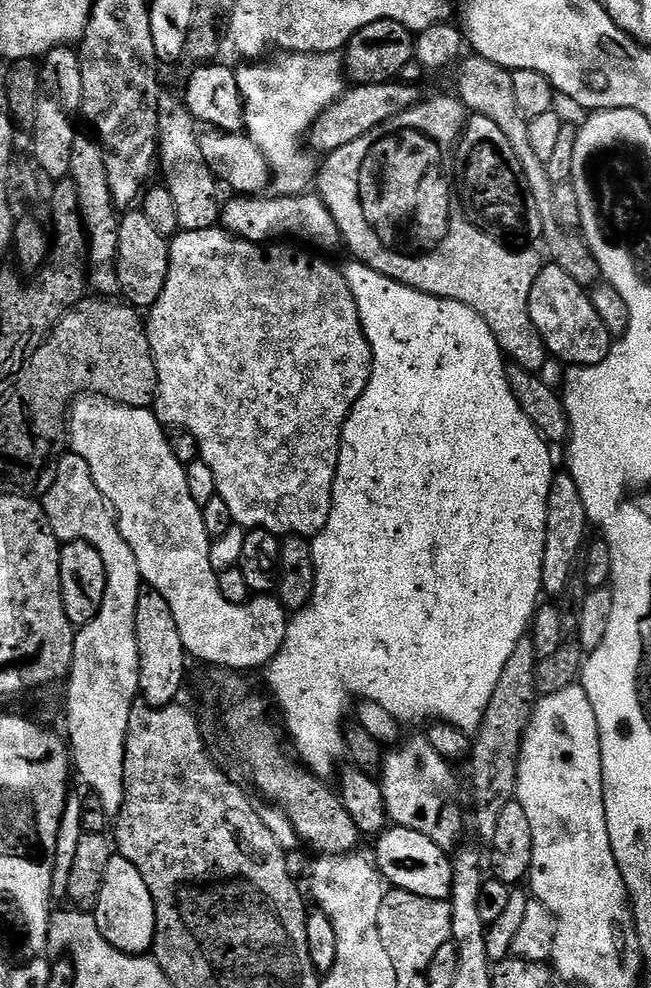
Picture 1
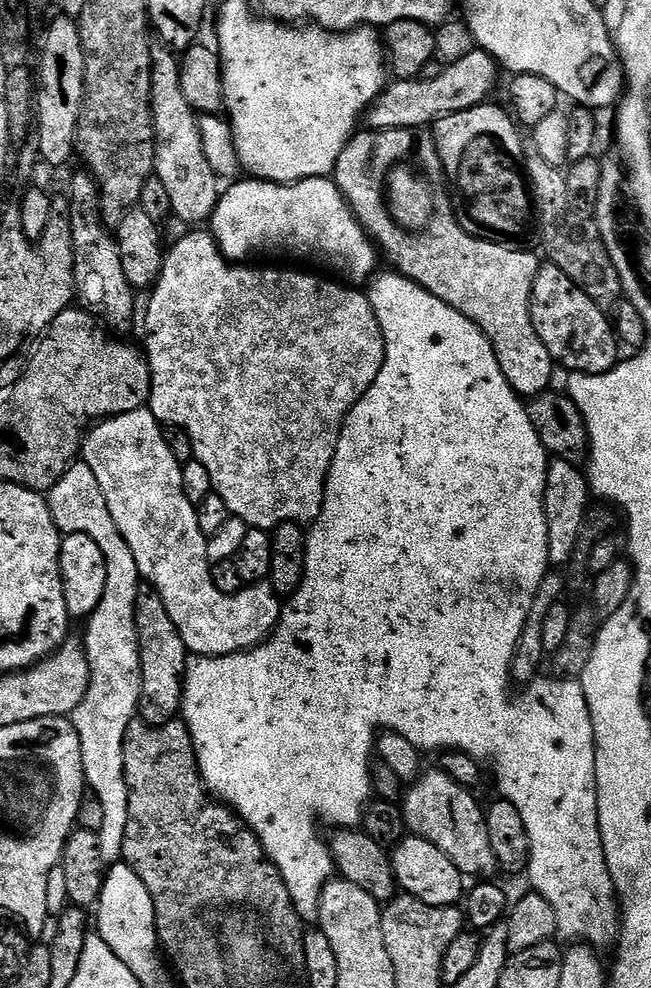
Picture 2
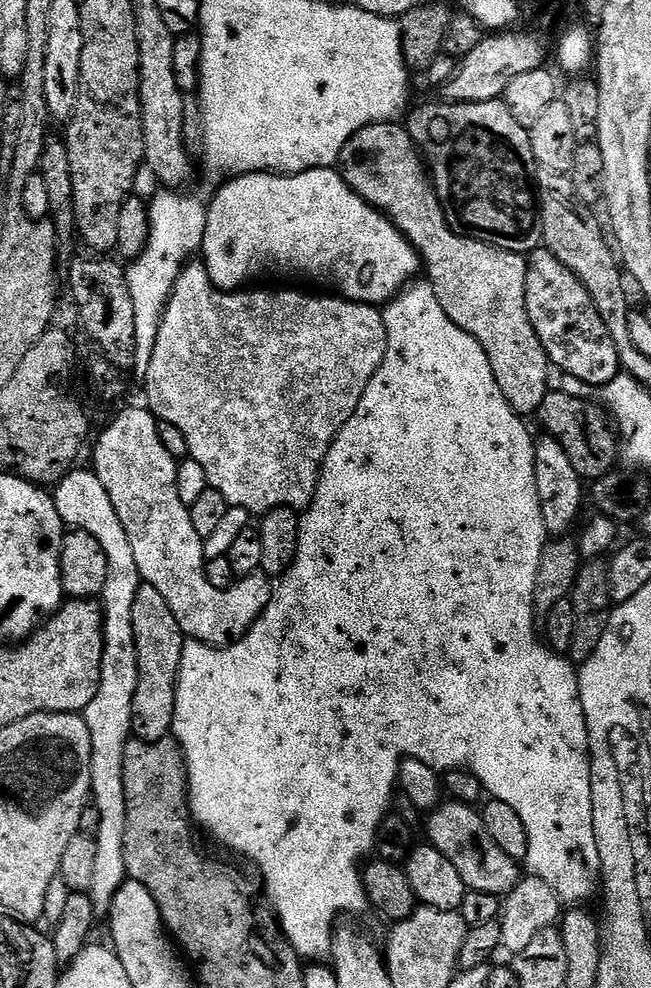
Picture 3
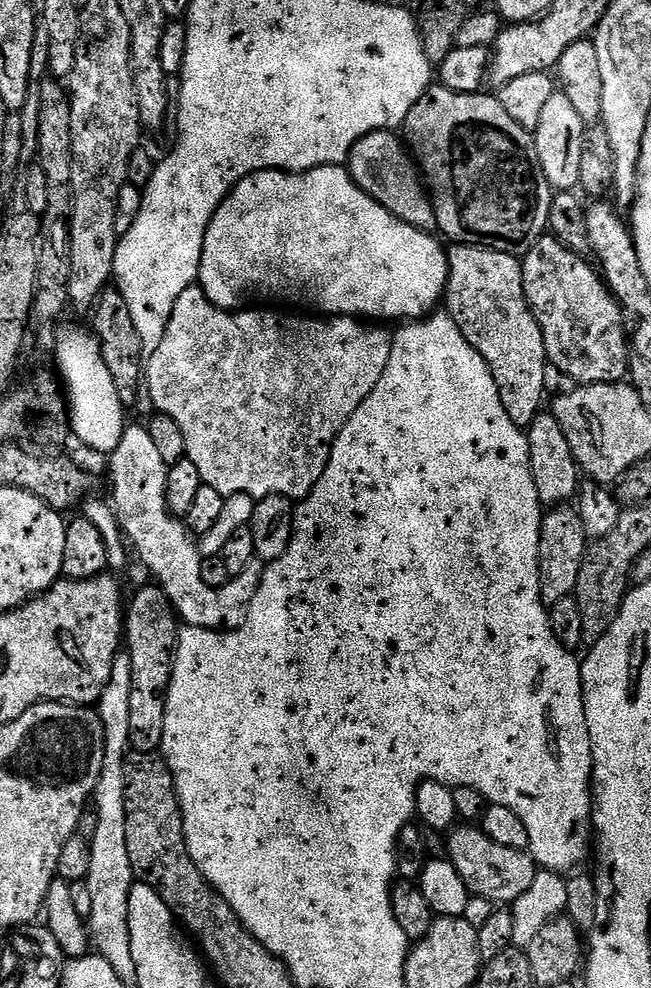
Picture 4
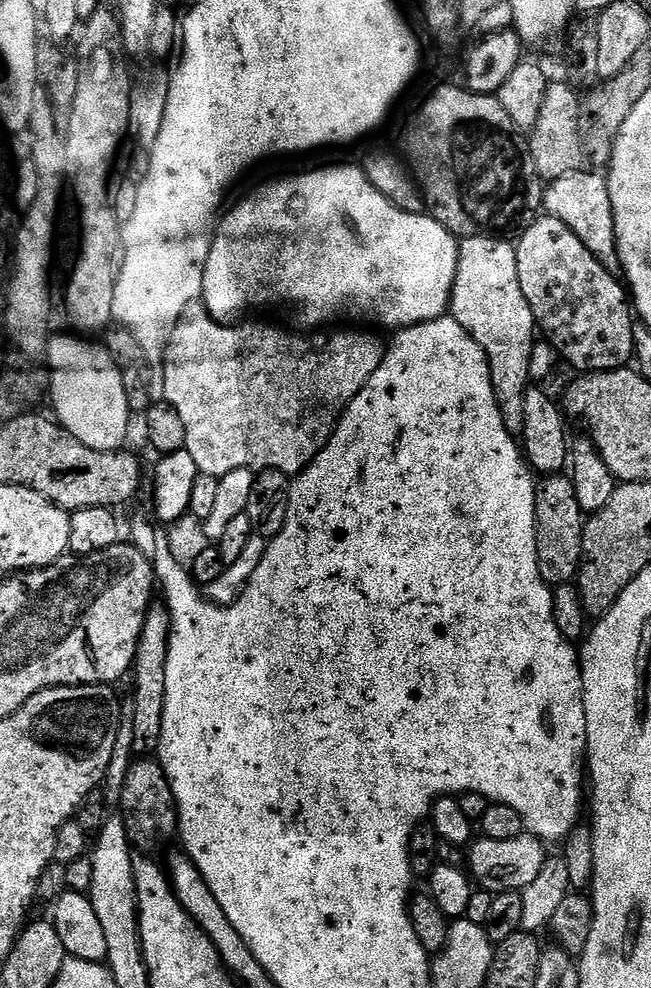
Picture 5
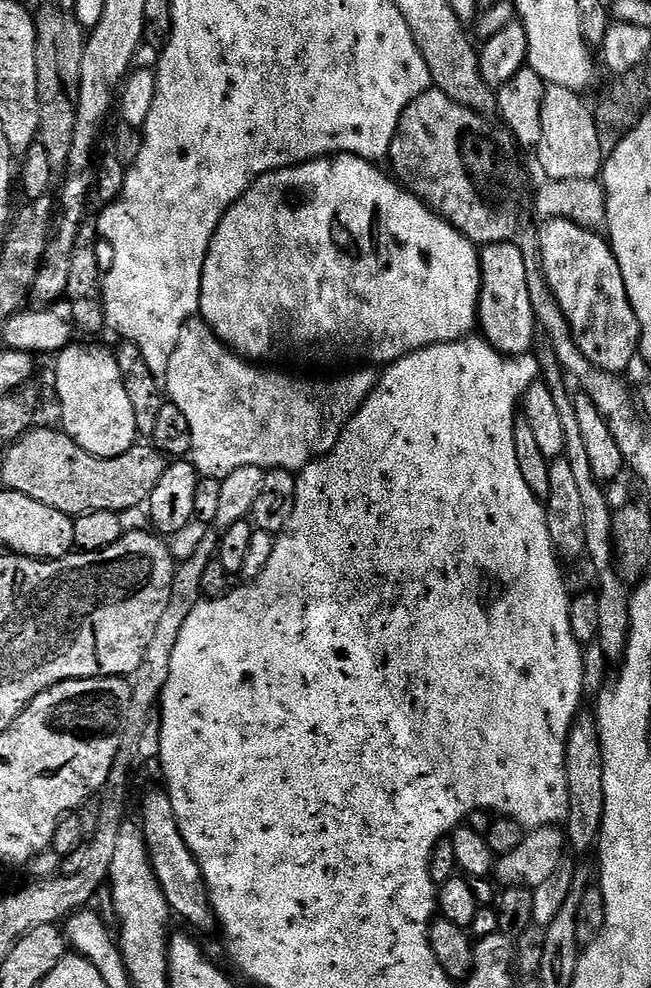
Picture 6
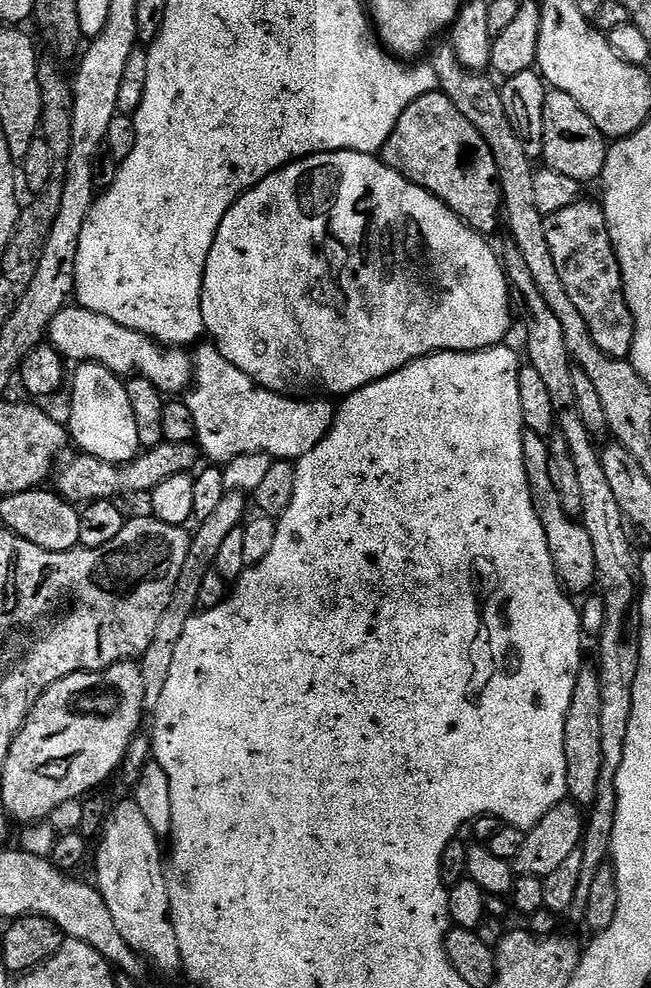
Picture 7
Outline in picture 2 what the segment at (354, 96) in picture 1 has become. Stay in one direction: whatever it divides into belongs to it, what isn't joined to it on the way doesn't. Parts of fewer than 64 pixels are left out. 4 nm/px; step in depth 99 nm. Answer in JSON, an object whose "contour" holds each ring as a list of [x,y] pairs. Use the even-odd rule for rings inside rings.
{"contour":[[[474,50],[466,54],[466,58],[458,58],[458,62],[443,65],[438,78],[393,79],[369,106],[366,113],[367,127],[372,130],[427,129],[450,114],[458,114],[485,103],[491,97],[488,95],[496,88],[496,72],[496,61],[488,53]]]}

